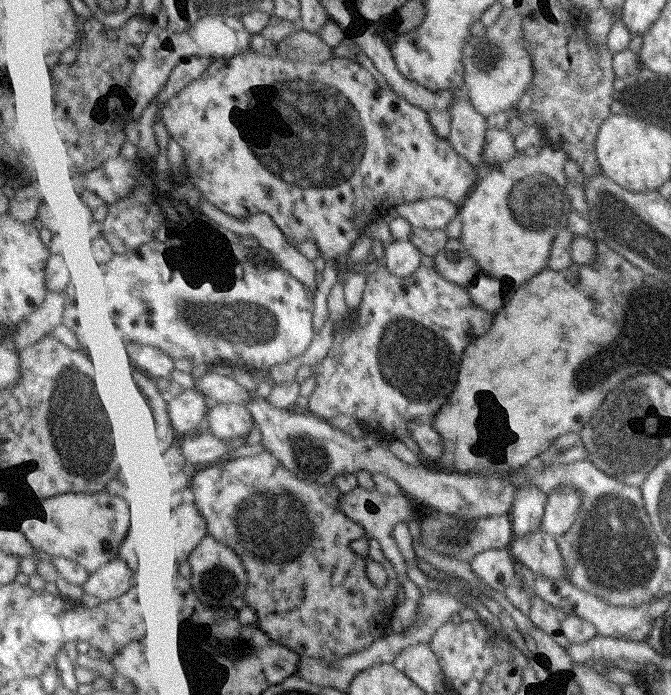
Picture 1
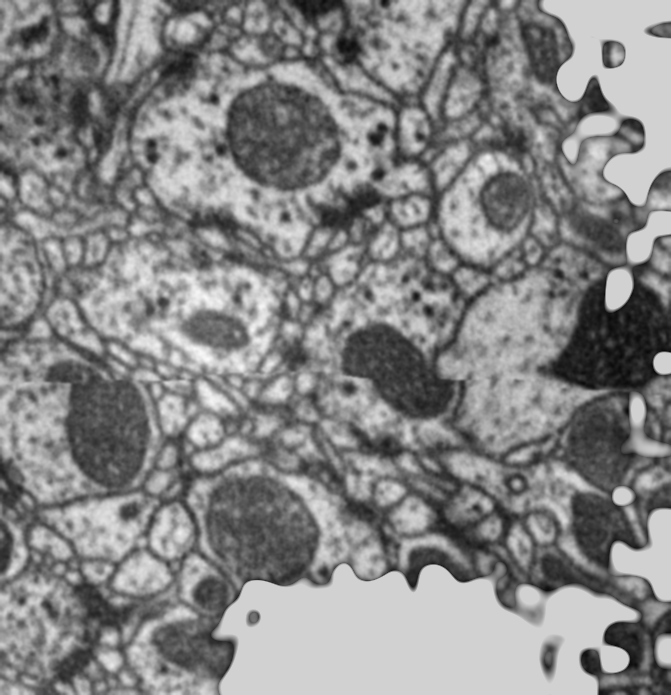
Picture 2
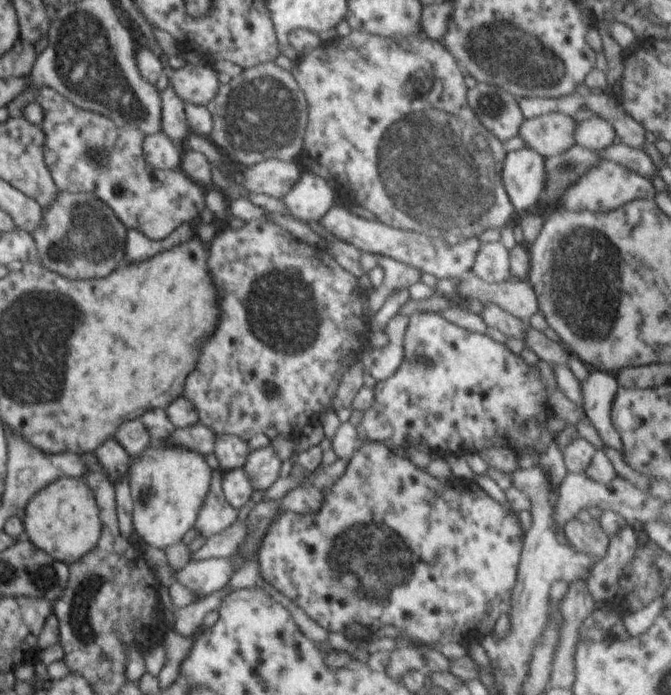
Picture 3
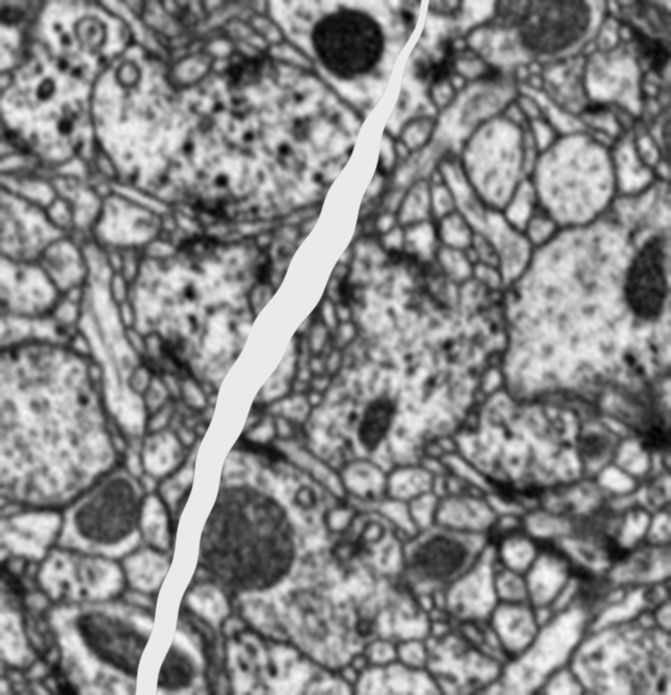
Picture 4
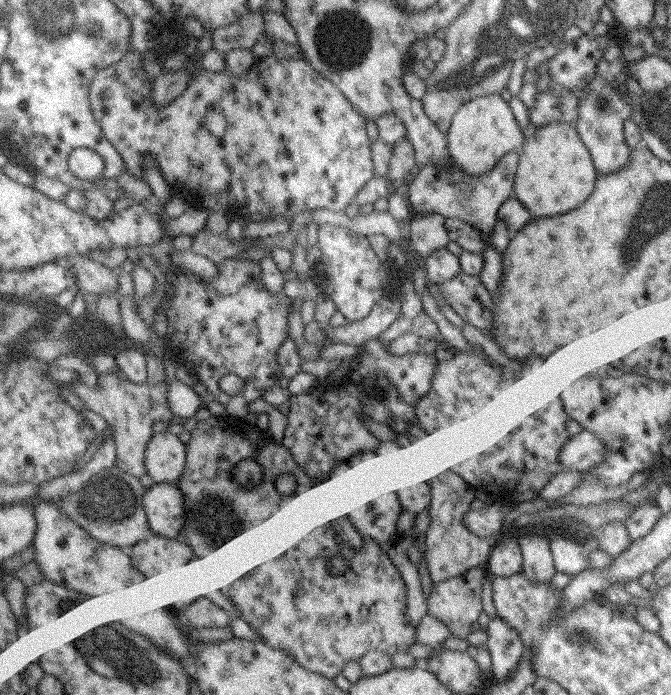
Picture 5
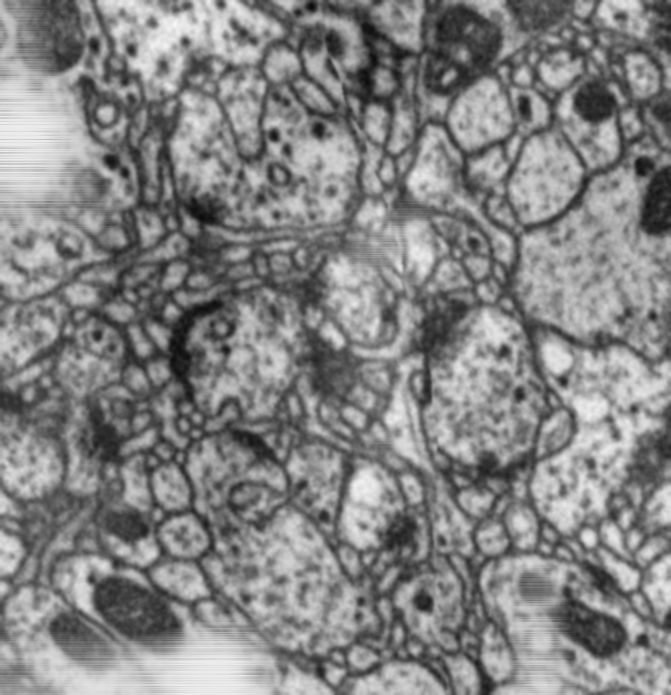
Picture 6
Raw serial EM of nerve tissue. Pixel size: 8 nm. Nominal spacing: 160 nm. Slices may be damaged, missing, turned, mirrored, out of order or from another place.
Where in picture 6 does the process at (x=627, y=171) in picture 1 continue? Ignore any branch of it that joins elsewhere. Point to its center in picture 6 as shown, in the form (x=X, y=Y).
(x=548, y=178)

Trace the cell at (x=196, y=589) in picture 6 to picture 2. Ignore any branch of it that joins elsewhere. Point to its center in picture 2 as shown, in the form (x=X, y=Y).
(x=143, y=574)

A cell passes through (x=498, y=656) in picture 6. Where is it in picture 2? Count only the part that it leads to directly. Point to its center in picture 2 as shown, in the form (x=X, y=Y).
(x=521, y=546)

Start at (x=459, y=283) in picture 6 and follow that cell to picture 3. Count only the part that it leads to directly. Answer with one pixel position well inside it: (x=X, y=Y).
(x=231, y=451)

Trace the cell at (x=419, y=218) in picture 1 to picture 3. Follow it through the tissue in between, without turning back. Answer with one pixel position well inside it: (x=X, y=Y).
(x=234, y=485)

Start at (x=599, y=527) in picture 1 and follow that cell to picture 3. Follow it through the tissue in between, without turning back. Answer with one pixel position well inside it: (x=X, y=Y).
(x=86, y=152)

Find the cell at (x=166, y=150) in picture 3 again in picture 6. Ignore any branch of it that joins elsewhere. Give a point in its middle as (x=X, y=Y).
(x=492, y=537)

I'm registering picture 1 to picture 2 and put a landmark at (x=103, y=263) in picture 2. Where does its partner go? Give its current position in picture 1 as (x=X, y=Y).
(x=131, y=260)

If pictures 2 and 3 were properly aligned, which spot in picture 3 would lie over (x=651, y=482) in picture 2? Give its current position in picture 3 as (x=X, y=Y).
(x=40, y=198)

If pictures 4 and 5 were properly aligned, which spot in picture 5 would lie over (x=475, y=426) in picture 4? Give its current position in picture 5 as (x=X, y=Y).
(x=455, y=407)

